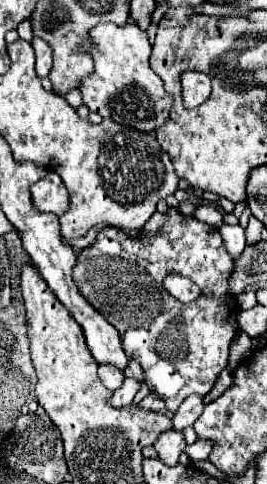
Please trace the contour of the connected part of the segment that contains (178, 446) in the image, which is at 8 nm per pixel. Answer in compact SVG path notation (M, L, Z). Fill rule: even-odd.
M165 431L165 433L161 433L161 437L157 439L157 443L153 447L159 453L159 459L163 459L167 465L177 465L179 455L187 447L187 443L183 439L183 433Z

